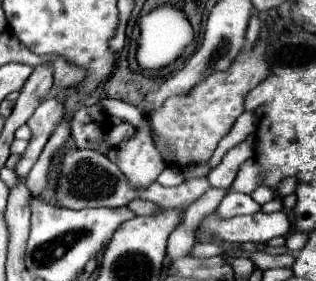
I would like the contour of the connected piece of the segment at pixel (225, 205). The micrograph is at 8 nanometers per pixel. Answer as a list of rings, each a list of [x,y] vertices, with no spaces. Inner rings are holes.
[[[232,192],[232,194],[224,196],[220,206],[214,210],[214,214],[220,216],[222,220],[228,220],[228,218],[234,218],[240,214],[256,214],[258,210],[260,210],[260,204],[256,204],[248,194]]]

